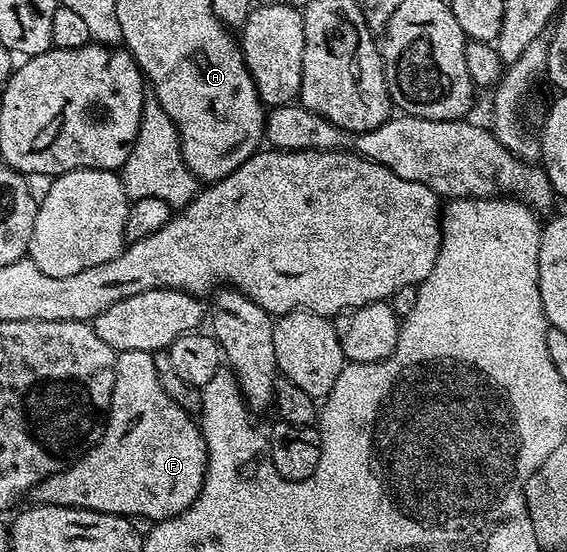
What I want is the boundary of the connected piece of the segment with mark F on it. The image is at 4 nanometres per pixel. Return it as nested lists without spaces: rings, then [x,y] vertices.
[[[121,351],[115,357],[113,397],[101,441],[71,466],[35,486],[33,498],[39,505],[83,507],[87,511],[128,517],[144,515],[150,521],[172,519],[193,505],[197,493],[201,493],[206,468],[207,446],[198,422],[171,400],[169,393],[165,393],[154,354],[150,351]]]

